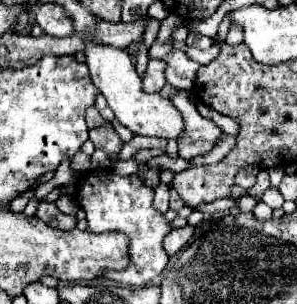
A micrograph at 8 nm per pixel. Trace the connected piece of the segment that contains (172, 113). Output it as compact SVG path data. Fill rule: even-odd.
M91 44L85 50L85 56L93 84L101 90L107 100L107 106L113 110L115 118L123 126L127 126L133 134L139 136L157 136L165 140L179 140L183 136L185 124L181 112L171 104L169 98L163 98L161 94L147 94L141 90L141 78L135 72L133 58L125 50Z

